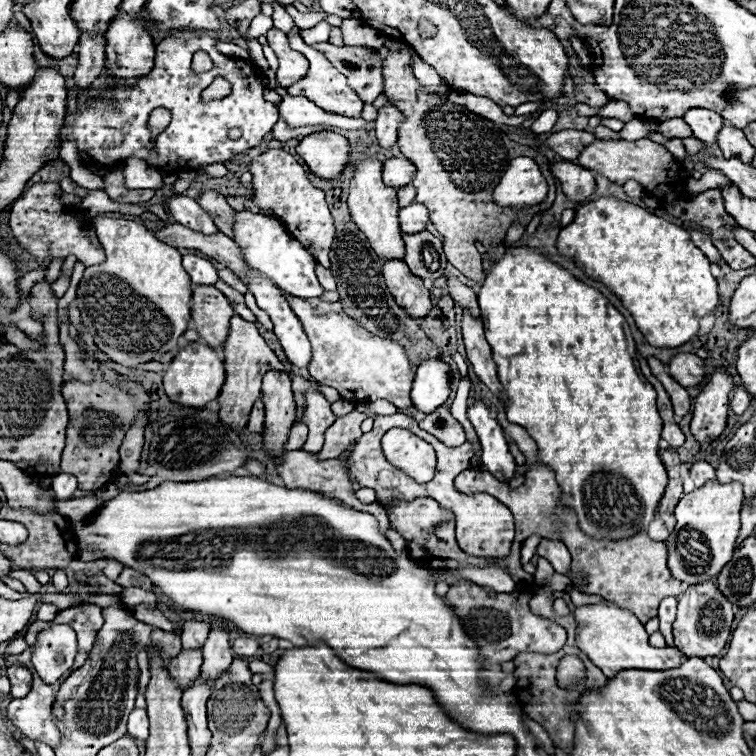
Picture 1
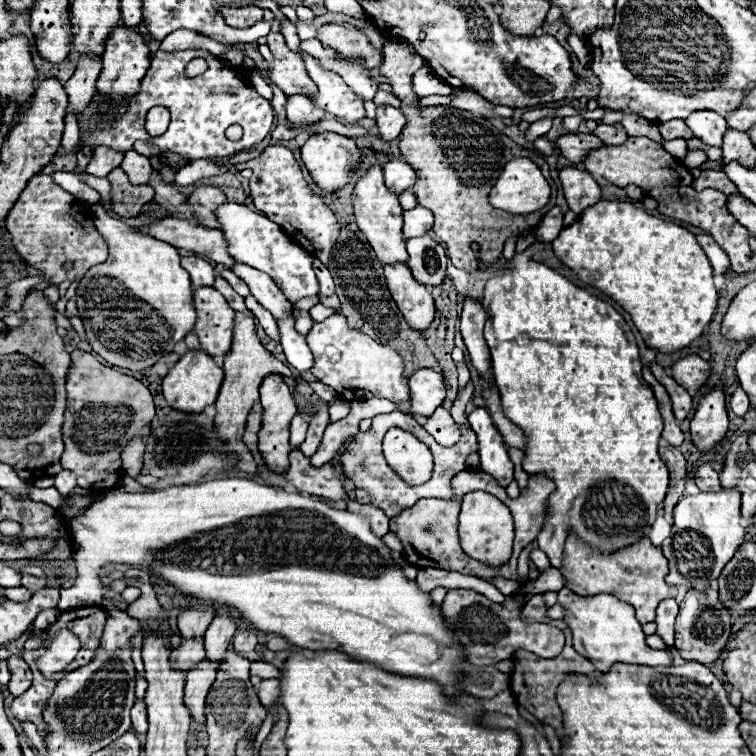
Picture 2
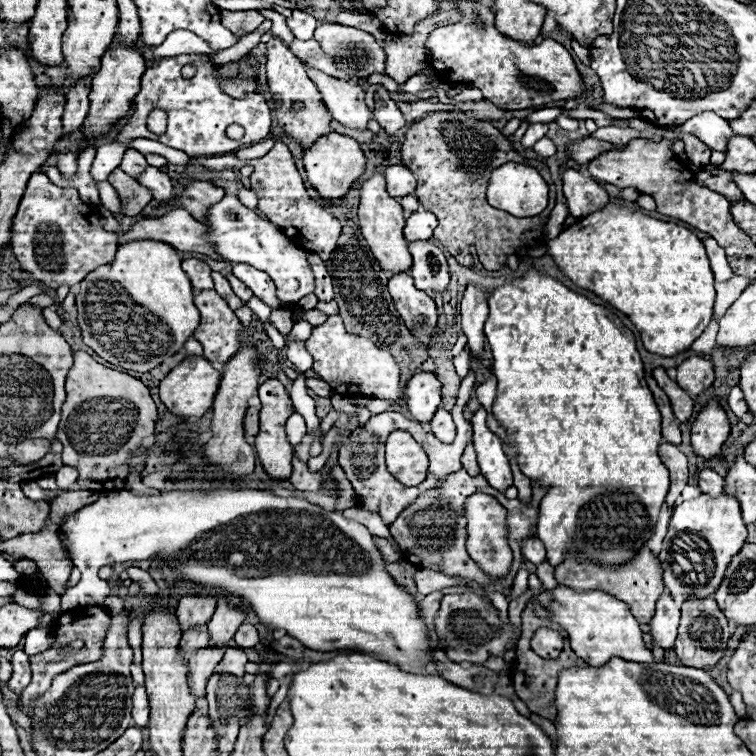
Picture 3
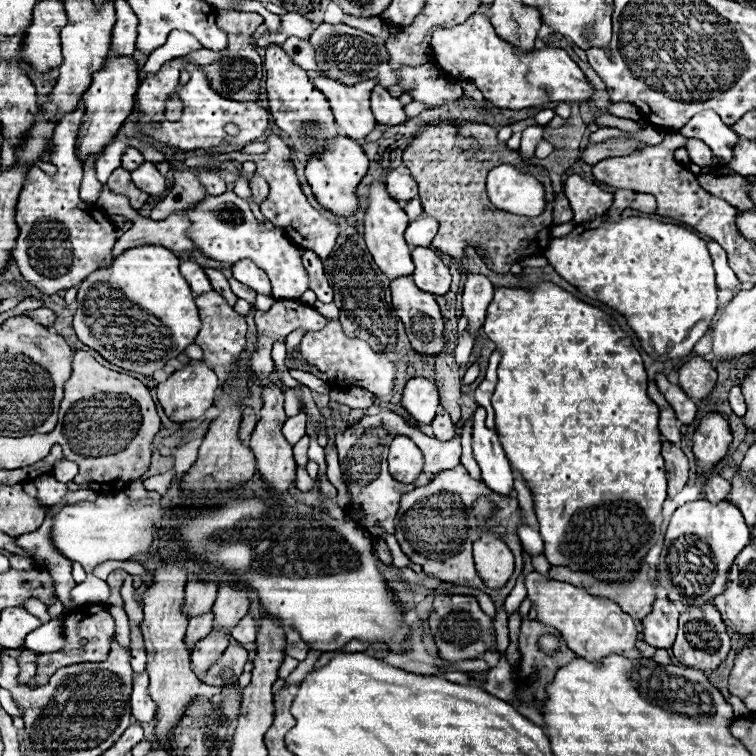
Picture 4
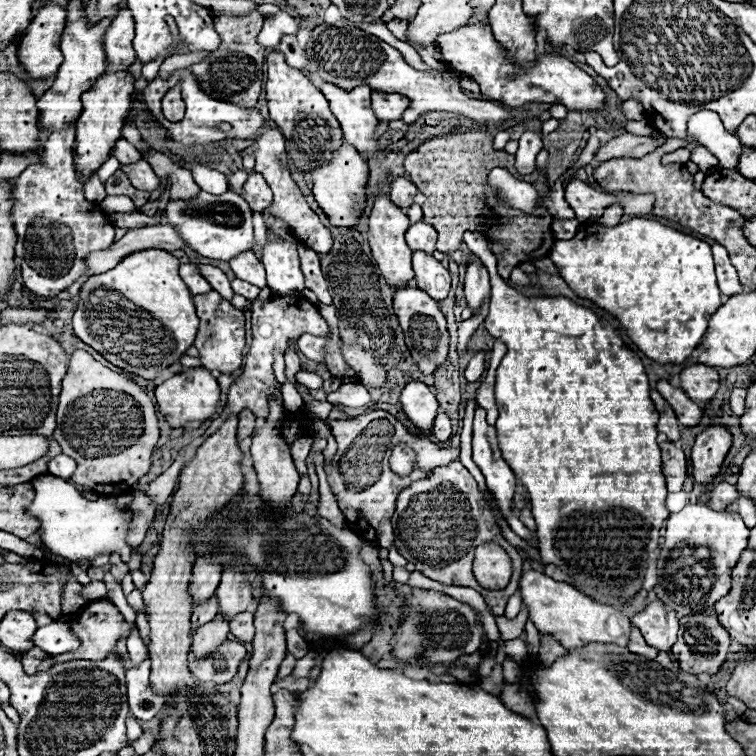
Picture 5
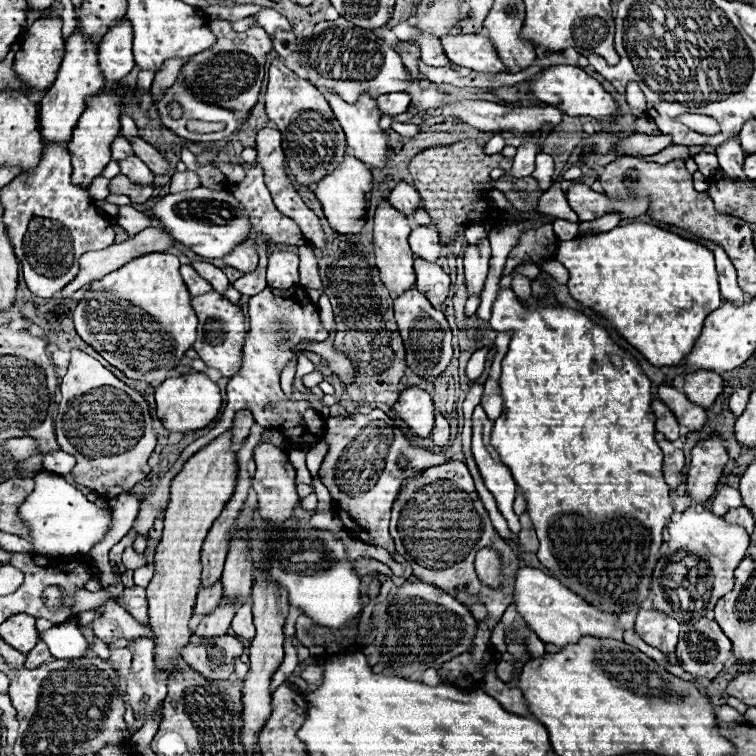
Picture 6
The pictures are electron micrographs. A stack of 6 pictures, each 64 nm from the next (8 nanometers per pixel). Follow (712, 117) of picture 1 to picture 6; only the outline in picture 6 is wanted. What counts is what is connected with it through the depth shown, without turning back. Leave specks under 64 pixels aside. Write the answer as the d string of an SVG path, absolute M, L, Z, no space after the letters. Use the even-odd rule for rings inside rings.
M688 114L684 124L690 130L694 130L698 134L704 134L704 136L716 136L716 134L720 134L718 122L712 116L706 116L706 114ZM732 138L724 140L722 144L714 146L714 152L716 152L718 160L720 160L720 168L722 168L728 176L740 178L740 180L744 180L744 182L752 182L752 180L748 180L748 178L744 176L744 172L742 172L744 150L742 150L742 146L740 146L736 140L732 140Z

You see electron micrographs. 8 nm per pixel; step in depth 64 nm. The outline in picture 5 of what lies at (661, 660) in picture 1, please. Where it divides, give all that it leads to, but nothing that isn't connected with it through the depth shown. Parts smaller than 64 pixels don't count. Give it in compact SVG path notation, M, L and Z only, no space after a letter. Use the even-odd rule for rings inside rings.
M530 570L522 574L520 580L522 588L522 600L530 610L530 620L542 634L552 634L562 646L568 648L584 648L592 642L596 644L616 644L622 648L628 648L630 642L630 618L622 618L622 612L614 606L600 604L586 596L584 592L576 590L568 582L556 582L548 578L542 572Z

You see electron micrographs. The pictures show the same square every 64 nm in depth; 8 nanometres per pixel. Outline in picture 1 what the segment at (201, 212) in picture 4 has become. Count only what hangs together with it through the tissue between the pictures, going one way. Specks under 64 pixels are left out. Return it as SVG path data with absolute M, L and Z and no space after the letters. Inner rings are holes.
M238 210L234 232L236 232L234 240L242 248L242 254L248 260L248 264L266 274L280 290L304 300L320 298L324 294L324 288L320 286L314 272L316 260L312 258L312 254L308 254L308 250L300 242L296 242L286 232L286 228L280 222L262 214L254 214L250 210Z

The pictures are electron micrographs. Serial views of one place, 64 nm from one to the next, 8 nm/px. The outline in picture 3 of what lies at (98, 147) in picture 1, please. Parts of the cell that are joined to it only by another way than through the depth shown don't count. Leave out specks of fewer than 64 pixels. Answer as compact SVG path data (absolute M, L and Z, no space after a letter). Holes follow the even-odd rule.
M182 54L180 60L176 60L176 58L162 58L162 60L158 60L156 66L152 66L152 68L148 68L144 72L144 76L142 76L142 90L136 94L136 98L132 102L134 104L134 114L128 118L128 124L116 136L116 142L130 144L134 138L158 140L158 142L162 142L162 144L166 144L170 148L184 150L188 156L194 158L194 156L208 156L208 154L228 154L228 152L234 152L240 146L250 146L250 144L256 144L256 142L264 140L268 136L270 124L272 124L270 106L268 106L266 98L256 94L256 92L250 92L244 98L232 98L224 90L220 90L218 84L220 84L220 80L214 76L214 64L204 54ZM184 64L196 64L198 66L198 72L196 72L194 78L182 80L180 68ZM152 108L162 108L162 110L168 112L168 130L162 136L154 136L146 128L146 118L148 118ZM230 124L240 124L244 128L244 138L242 140L230 140L226 136L226 128Z

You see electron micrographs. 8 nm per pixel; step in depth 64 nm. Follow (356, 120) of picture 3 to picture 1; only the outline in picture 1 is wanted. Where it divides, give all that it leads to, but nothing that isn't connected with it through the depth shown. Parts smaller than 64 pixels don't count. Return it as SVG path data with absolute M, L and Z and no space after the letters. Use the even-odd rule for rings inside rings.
M290 34L290 46L294 50L300 50L308 62L310 62L310 68L308 68L308 74L298 80L294 86L288 88L288 94L290 96L306 96L308 100L312 100L314 104L318 104L320 108L324 110L330 110L330 112L336 112L336 114L342 114L342 116L352 116L352 118L358 118L360 112L362 112L362 102L360 98L356 96L356 92L348 86L348 80L324 58L322 52L314 50L312 46L308 46L298 34Z

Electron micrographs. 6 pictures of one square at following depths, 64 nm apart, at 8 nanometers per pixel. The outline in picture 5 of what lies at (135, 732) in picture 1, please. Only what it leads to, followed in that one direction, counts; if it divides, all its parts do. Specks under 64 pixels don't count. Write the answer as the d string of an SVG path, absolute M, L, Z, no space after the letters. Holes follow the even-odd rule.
M144 660L140 666L134 666L126 672L128 682L128 704L130 712L138 720L152 720L164 706L164 698L152 692L150 686L150 662Z

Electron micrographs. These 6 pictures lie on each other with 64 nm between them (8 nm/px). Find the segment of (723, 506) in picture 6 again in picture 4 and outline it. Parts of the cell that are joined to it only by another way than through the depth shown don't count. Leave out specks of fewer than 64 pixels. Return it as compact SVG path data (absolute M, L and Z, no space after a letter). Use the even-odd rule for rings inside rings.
M710 472L704 476L706 482L704 482L704 494L710 502L720 502L728 496L728 490L732 488L728 480L724 480L722 476L718 476L716 472Z

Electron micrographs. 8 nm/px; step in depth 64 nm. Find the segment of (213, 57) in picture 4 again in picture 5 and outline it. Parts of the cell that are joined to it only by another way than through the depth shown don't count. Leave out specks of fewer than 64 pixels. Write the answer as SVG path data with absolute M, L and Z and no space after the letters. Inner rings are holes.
M202 50L202 52L190 52L190 54L174 54L174 56L170 56L170 58L164 60L164 64L160 66L158 76L164 78L164 74L170 74L172 70L188 68L188 66L192 66L192 64L202 62L202 58L208 58L208 56L210 56L210 52L204 52L204 50Z

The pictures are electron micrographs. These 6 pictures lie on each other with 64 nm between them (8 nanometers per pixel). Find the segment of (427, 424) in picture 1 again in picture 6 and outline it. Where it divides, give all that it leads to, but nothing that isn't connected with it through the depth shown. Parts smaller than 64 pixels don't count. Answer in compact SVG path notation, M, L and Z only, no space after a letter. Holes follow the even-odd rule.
M436 414L436 424L432 430L432 440L436 446L444 446L450 438L450 424L442 414Z

